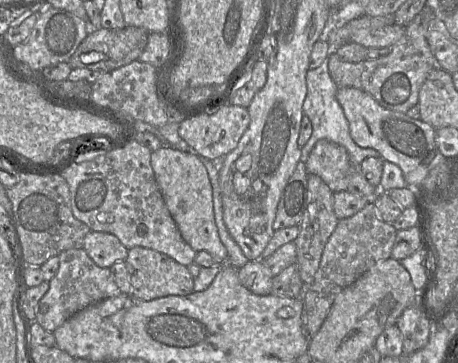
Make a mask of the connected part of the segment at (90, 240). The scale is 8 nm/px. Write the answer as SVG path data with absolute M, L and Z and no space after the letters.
M90 231L82 247L94 263L101 268L111 268L116 262L125 261L128 249L110 233Z

